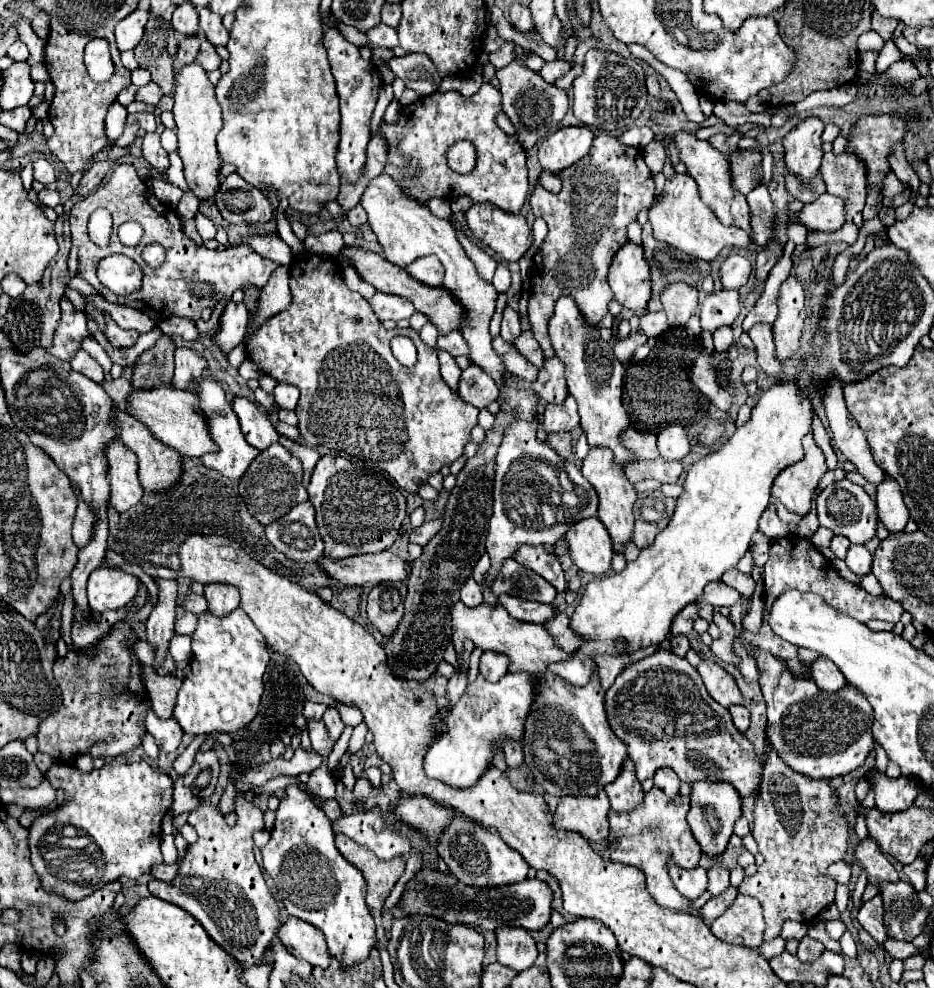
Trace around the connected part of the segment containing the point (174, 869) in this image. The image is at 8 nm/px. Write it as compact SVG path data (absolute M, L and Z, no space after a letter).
M175 862L175 864L157 864L153 866L153 876L157 880L163 880L163 882L171 882L177 878L179 874L179 864L181 862Z

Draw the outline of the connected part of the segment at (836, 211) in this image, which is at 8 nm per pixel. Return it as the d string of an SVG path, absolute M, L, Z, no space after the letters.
M831 194L819 196L815 202L805 204L797 214L797 222L803 224L807 230L821 230L821 232L835 232L845 224L843 218L843 200Z

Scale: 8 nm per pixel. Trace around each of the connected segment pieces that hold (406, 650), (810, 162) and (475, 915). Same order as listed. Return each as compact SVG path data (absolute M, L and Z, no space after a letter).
M505 388L505 392L499 394L497 398L499 402L499 412L495 414L495 422L493 428L485 432L485 440L481 444L477 444L477 454L473 458L469 458L463 466L463 470L457 474L457 484L451 490L451 496L445 504L445 512L443 512L443 526L441 530L423 546L423 554L413 560L413 570L411 576L407 578L407 598L405 598L405 614L401 624L397 626L397 630L385 638L385 654L387 654L387 662L391 672L397 678L407 678L407 680L417 680L417 682L427 682L435 670L437 664L443 660L443 652L451 642L451 606L459 600L459 590L463 586L463 582L467 578L473 576L473 566L477 564L477 560L483 556L485 552L485 528L489 528L489 516L493 512L493 468L495 468L495 456L497 450L501 446L505 428L509 428L509 424L513 420L535 420L535 406L537 406L537 396L533 392L521 392L517 388Z
M805 118L783 140L787 170L795 176L801 176L803 180L819 174L823 158L821 132L823 122L819 118Z
M421 870L407 882L401 902L407 914L437 916L445 922L477 924L485 930L495 930L507 924L521 926L525 930L541 930L551 918L553 890L539 878L527 878L523 882L497 888L475 888L461 884L455 876L445 876L437 870Z

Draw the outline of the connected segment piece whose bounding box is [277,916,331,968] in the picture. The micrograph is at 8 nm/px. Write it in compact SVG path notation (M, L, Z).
M287 918L287 922L277 932L279 940L289 948L289 952L301 960L307 960L311 966L329 966L329 950L325 948L325 936L313 924L297 918Z

